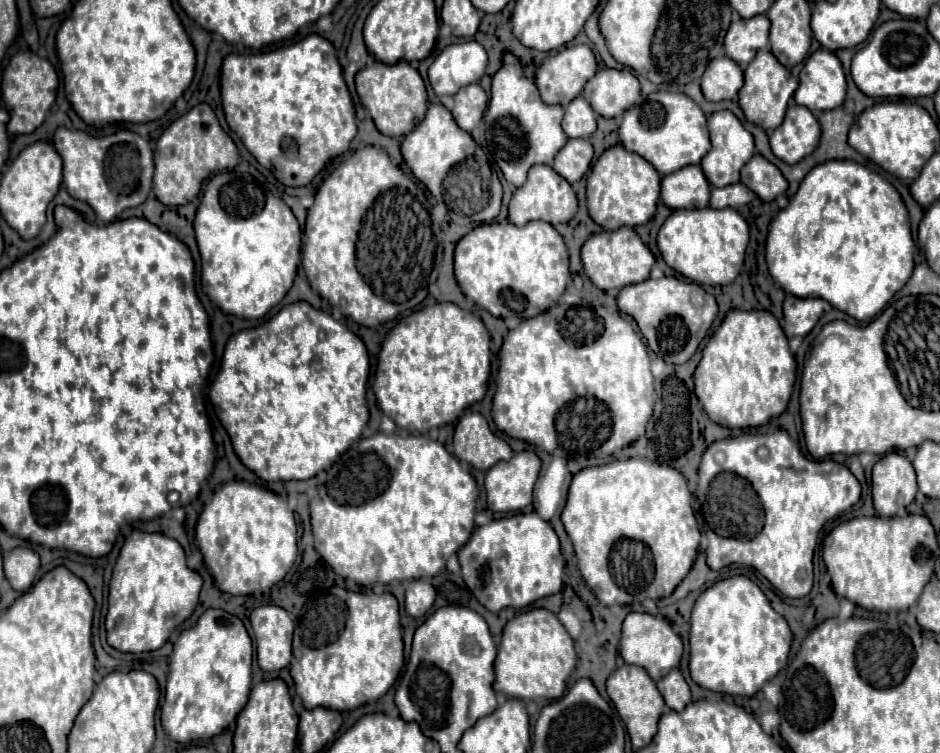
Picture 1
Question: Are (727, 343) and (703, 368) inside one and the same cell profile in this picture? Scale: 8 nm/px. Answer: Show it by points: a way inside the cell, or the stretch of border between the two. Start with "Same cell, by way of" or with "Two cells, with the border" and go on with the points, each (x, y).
Same cell, by way of (713, 349)

